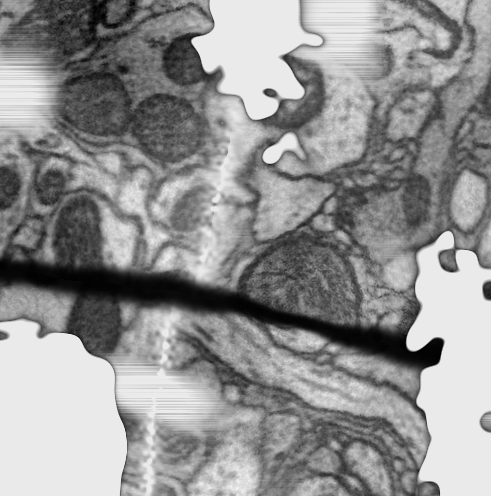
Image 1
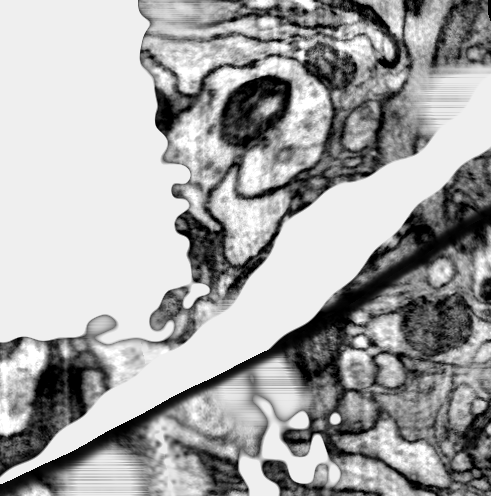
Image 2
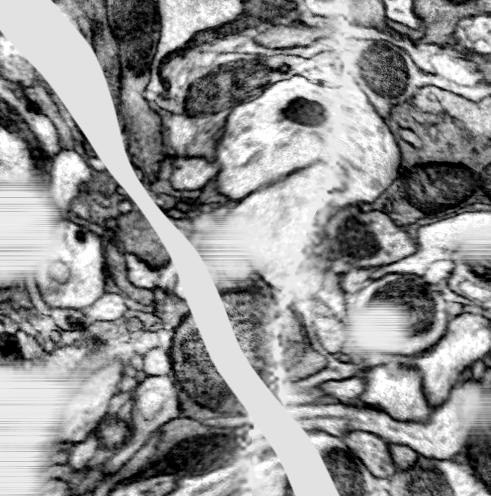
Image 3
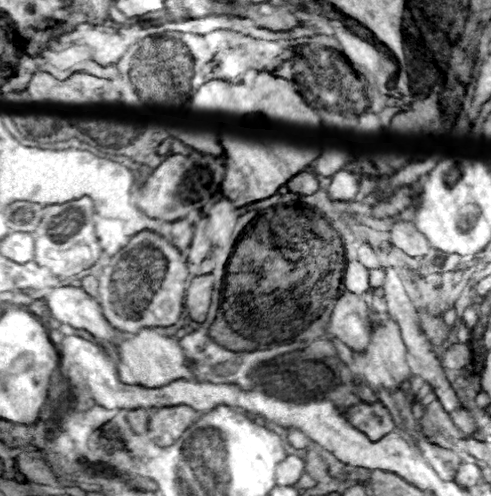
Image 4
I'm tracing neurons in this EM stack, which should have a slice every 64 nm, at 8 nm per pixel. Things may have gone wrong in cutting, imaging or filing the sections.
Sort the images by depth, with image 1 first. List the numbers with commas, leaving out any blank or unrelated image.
1, 2, 3, 4

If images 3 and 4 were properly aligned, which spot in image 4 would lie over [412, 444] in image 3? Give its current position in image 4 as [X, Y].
[134, 402]

